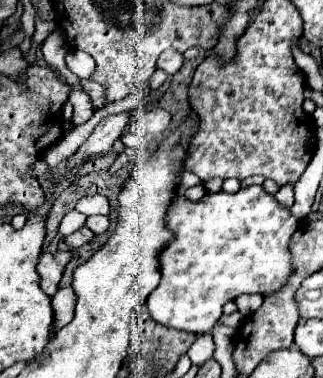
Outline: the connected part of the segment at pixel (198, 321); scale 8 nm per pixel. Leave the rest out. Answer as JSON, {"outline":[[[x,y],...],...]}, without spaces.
{"outline":[[[248,186],[238,190],[236,194],[206,194],[200,202],[190,202],[182,194],[178,194],[168,208],[166,226],[172,232],[172,240],[166,244],[162,256],[158,258],[162,280],[158,288],[148,296],[150,316],[162,326],[196,334],[210,332],[216,320],[222,316],[222,306],[226,302],[244,292],[262,296],[280,292],[280,288],[284,288],[284,284],[288,284],[290,276],[294,274],[288,242],[300,226],[300,218],[296,218],[290,208],[278,204],[276,198],[262,186]]]}

